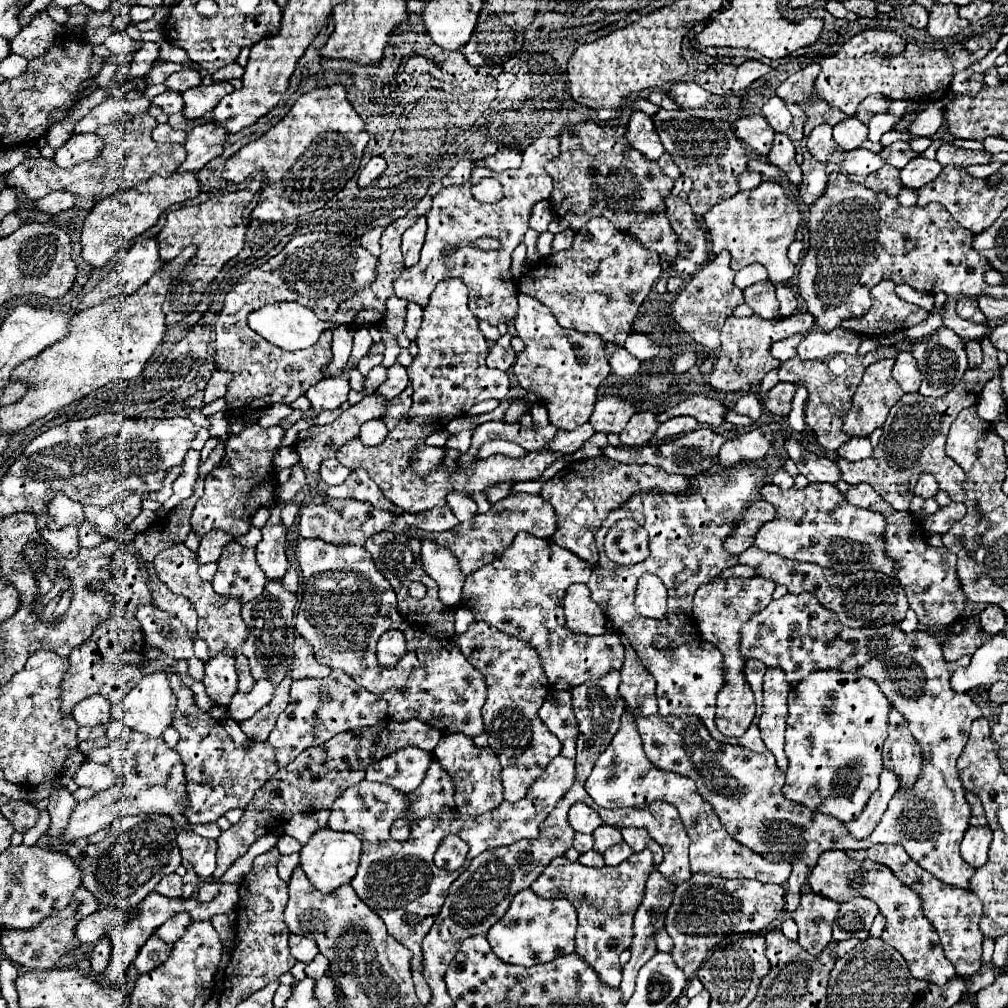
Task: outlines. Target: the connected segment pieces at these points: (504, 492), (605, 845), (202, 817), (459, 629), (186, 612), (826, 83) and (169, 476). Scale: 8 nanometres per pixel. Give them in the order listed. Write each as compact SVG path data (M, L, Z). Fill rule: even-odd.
M504 482L504 484L498 484L498 486L494 486L494 488L492 488L492 490L486 494L486 496L488 496L488 500L494 504L494 502L498 502L498 500L506 498L513 484L513 482Z
M604 824L604 826L594 830L594 850L600 852L600 854L604 854L610 846L620 844L620 842L622 842L622 834L614 826L606 826Z
M168 668L164 672L170 680L172 692L178 698L172 726L180 734L176 752L182 756L188 782L188 806L184 808L184 816L190 824L216 822L218 816L222 816L226 810L248 806L248 802L254 798L254 792L278 772L276 752L268 742L250 742L248 748L236 746L232 738L224 732L222 724L196 706L192 688L182 684L180 676L174 670Z
M464 606L456 608L456 610L454 610L454 630L456 630L456 636L464 634L474 620L476 620L476 618L474 618L472 610L468 610L468 608L464 608Z
M150 576L150 590L152 590L152 604L172 616L176 616L180 622L186 624L190 638L196 638L196 610L194 606L188 602L188 598L178 596L174 592L170 592L160 580L156 580L156 576Z
M992 28L982 36L968 38L964 50L950 54L948 50L924 52L918 44L908 42L890 30L862 30L842 44L836 54L820 58L820 74L814 82L814 96L824 100L828 106L842 110L846 116L854 116L856 106L870 94L882 94L890 100L932 104L946 96L954 72L980 62L996 46L998 38L1000 28Z
M176 466L174 470L168 470L166 472L166 478L162 480L162 488L160 490L156 490L156 492L152 492L152 494L148 494L148 498L150 500L156 500L156 502L166 502L170 496L172 496L172 482L174 482L174 478L178 476L182 472L182 468L180 466Z

